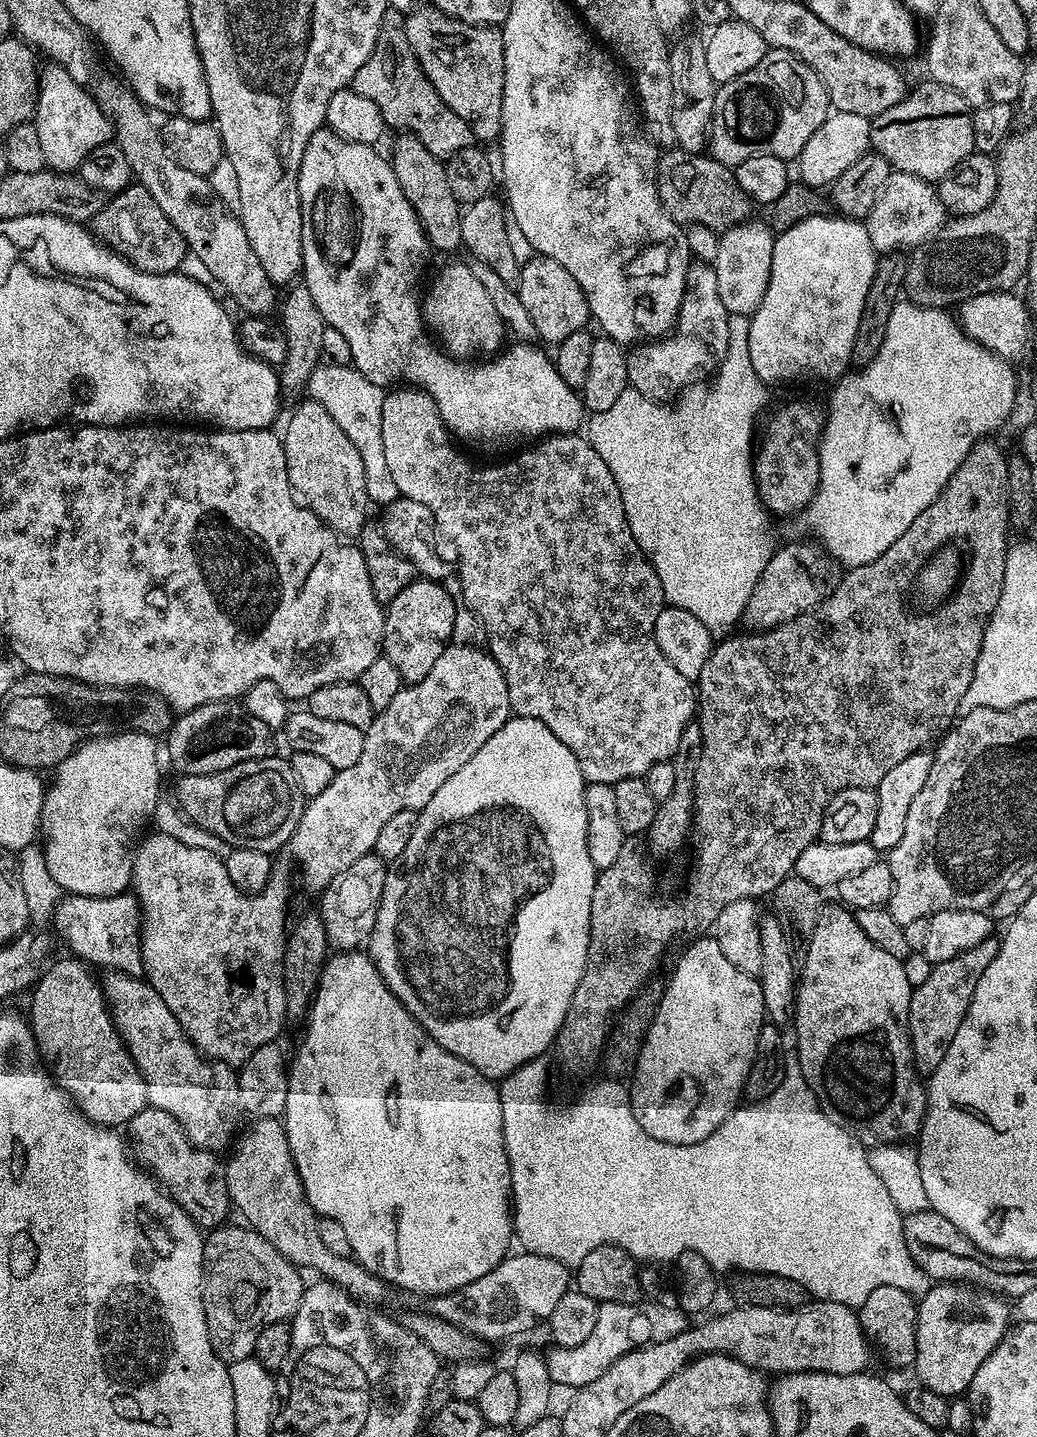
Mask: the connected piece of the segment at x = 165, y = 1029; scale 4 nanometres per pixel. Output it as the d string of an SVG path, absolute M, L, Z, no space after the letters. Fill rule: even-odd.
M109 971L105 976L108 977L103 977L102 987L104 998L108 1002L108 1011L112 1014L112 1021L116 1023L116 1029L119 1030L129 1055L136 1063L137 1070L146 1082L149 1105L174 1114L174 1118L188 1135L188 1141L197 1148L204 1148L206 1151L214 1153L219 1153L220 1148L226 1147L225 1149L227 1149L233 1143L234 1137L241 1127L242 1105L240 1103L239 1075L229 1065L213 1063L205 1058L191 1044L187 1034L182 1030L178 1018L174 1014L170 1014L170 1006L166 1006L166 1002L162 1002L158 990L154 990L147 979L113 971Z

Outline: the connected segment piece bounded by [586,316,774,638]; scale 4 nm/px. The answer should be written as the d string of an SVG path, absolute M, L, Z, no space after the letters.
M729 316L728 325L730 338L724 361L701 400L698 393L692 392L696 390L688 390L669 406L647 400L629 386L610 410L591 413L586 424L586 439L598 458L610 466L614 482L618 482L630 534L634 534L634 542L638 542L658 574L665 601L694 614L716 638L727 637L735 629L732 627L741 623L746 602L774 551L774 543L767 536L770 516L756 492L756 477L752 475L754 433L765 411L769 389L750 366L745 317Z

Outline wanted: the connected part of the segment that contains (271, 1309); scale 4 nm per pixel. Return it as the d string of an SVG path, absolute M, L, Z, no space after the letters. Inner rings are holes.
M221 1226L211 1229L204 1241L204 1313L206 1326L210 1334L210 1342L225 1364L233 1364L242 1358L252 1356L256 1347L258 1334L267 1324L278 1324L291 1321L302 1302L302 1294L306 1287L301 1269L290 1263L278 1249L262 1234L258 1234L250 1226L244 1228L228 1228Z

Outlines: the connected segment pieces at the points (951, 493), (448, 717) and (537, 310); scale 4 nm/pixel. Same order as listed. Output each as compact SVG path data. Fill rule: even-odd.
M992 438L979 440L970 450L970 454L966 454L962 466L954 470L950 482L946 482L938 498L934 498L934 502L930 502L930 506L926 506L926 510L922 510L922 514L918 514L918 518L910 522L902 538L898 538L898 542L894 542L894 546L890 546L886 554L874 558L874 562L845 571L836 589L811 612L786 622L781 628L744 634L748 636L729 635L713 647L706 666L702 666L702 674L698 678L698 723L704 739L702 746L704 758L698 762L697 766L700 769L700 788L704 788L704 792L728 792L728 796L736 796L735 833L732 839L735 845L736 892L748 892L753 898L761 898L760 896L764 895L767 897L772 894L795 869L798 854L802 854L806 846L820 840L824 811L834 793L847 788L875 790L878 782L882 782L882 777L894 766L898 766L898 762L902 762L904 758L910 758L910 754L927 749L933 742L939 741L957 719L961 711L962 698L966 698L966 690L970 690L970 682L974 678L978 654L982 650L984 631L998 606L1004 577L1010 570L1008 457L1005 450L1000 449L994 441L995 439ZM951 540L965 540L968 543L968 558L966 554L966 563L963 565L959 584L956 585L955 591L941 603L944 604L941 608L915 616L908 609L908 591L914 588L925 564L945 546L951 545Z
M449 643L445 647L444 653L438 658L438 662L434 662L434 670L430 670L430 674L426 674L426 678L422 678L422 682L401 688L400 693L395 696L394 702L390 702L390 706L386 706L386 710L376 713L376 717L372 719L372 724L364 733L362 758L358 758L358 762L354 762L354 766L339 769L335 773L333 780L326 786L326 790L322 790L317 796L311 797L307 801L308 805L305 808L303 805L300 812L300 821L294 830L294 834L288 839L286 852L289 852L293 862L300 867L300 874L304 878L304 884L308 888L313 888L313 893L319 894L323 892L324 887L331 880L338 878L338 874L342 874L342 870L346 870L346 866L358 862L358 858L369 855L375 849L382 826L386 826L386 822L390 822L390 818L394 818L394 814L398 814L402 810L416 812L421 808L425 808L430 802L430 798L434 798L434 794L438 794L438 786L442 786L442 782L446 782L446 778L458 774L458 770L462 770L462 766L466 766L466 762L470 762L470 758L474 758L474 754L478 754L478 750L482 750L482 746L486 746L486 742L490 742L490 738L494 734L498 734L498 730L502 730L504 723L513 715L506 678L502 674L496 659L483 647L471 648L468 644L456 643Z
M537 255L535 258L523 261L518 291L522 298L522 306L526 306L526 314L530 314L530 322L534 322L537 337L545 340L549 346L561 344L575 332L589 323L590 313L588 303L570 270L566 266L558 266L548 256Z

